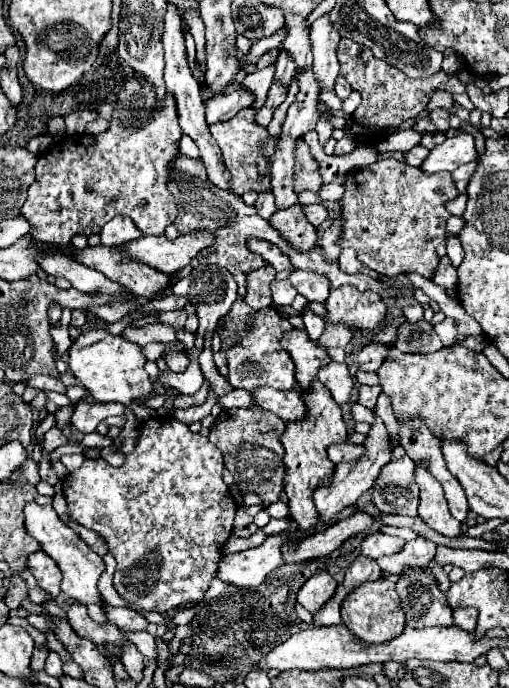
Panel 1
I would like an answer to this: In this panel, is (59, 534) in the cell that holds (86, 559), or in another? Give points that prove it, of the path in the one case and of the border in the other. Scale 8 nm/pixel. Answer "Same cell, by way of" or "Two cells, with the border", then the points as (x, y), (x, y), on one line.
Same cell, by way of (67, 552)

